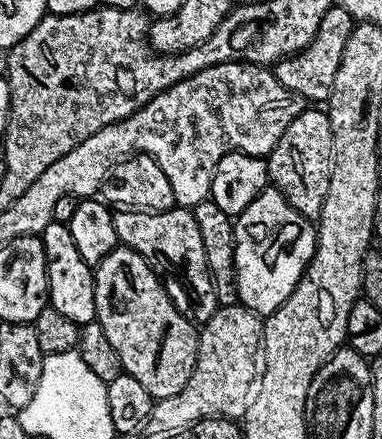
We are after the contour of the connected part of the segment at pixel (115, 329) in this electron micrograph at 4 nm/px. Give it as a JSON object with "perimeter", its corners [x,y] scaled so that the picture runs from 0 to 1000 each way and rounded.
{"perimeter":[[[293,567],[249,608],[243,642],[251,729],[312,800],[319,843],[364,863],[403,909],[479,891],[516,825],[518,752],[453,695],[445,661],[380,585],[351,567]]]}

